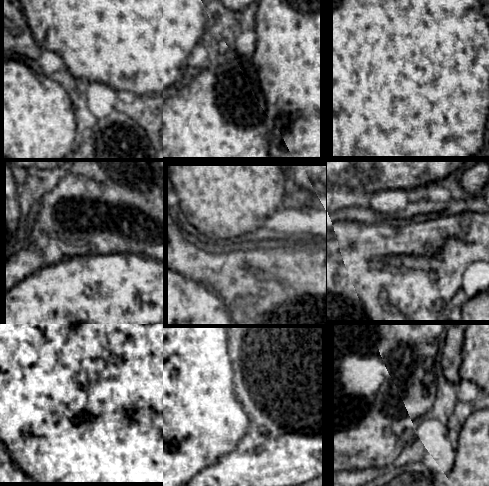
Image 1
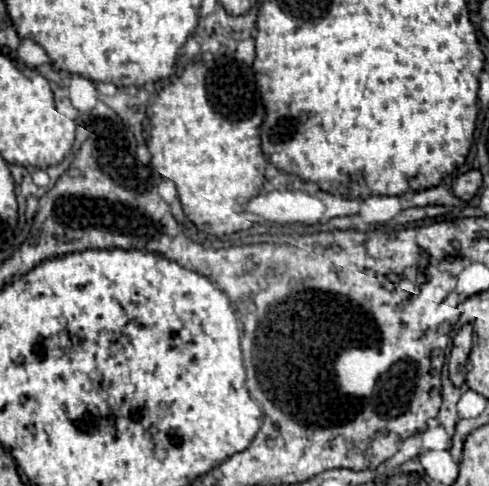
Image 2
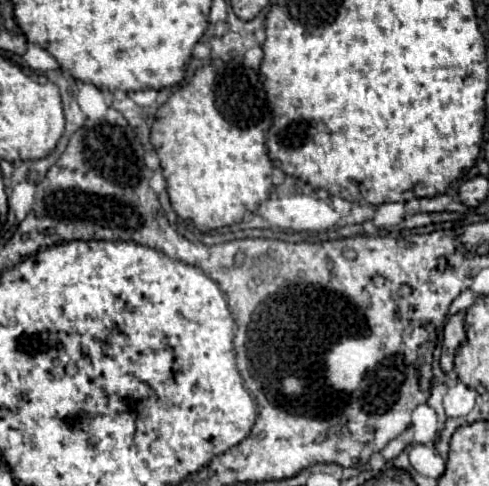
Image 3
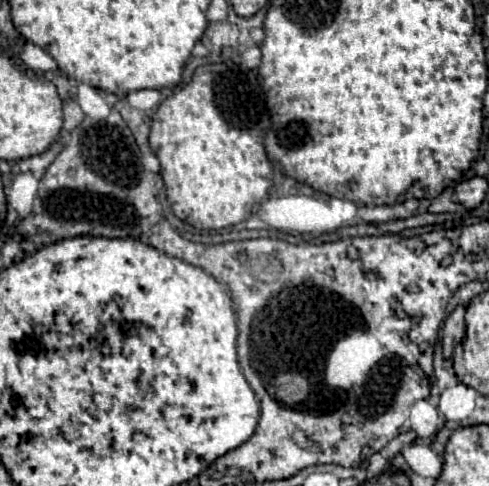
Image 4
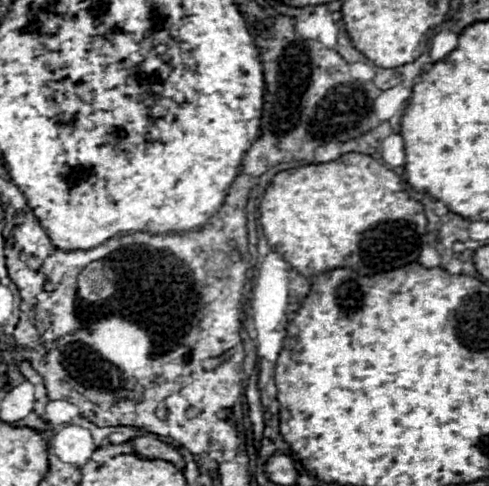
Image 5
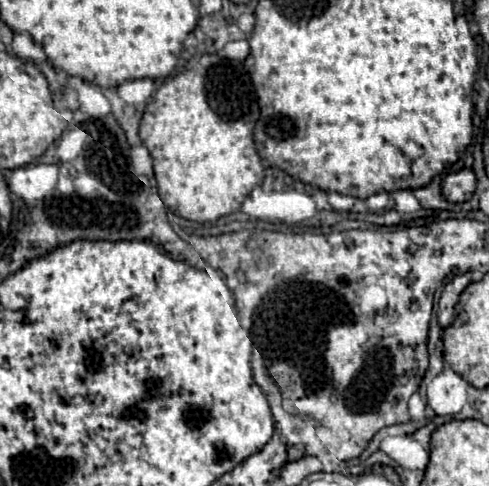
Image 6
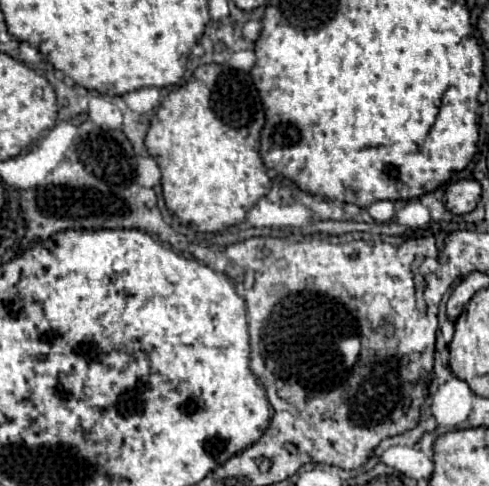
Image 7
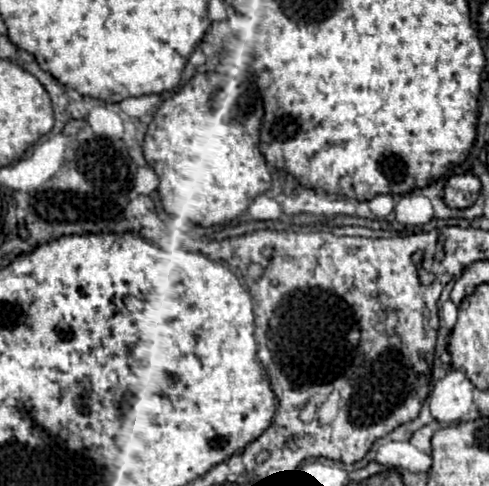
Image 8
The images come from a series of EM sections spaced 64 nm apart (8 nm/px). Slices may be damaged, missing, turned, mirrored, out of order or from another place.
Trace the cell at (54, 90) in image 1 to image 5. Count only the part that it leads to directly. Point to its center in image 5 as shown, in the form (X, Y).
(388, 18)

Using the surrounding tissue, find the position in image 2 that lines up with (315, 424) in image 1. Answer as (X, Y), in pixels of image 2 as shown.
(326, 418)

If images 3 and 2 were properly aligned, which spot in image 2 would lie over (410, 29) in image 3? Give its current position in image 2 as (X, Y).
(400, 24)

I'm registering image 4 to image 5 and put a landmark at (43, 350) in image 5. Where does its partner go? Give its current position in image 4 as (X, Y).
(363, 438)

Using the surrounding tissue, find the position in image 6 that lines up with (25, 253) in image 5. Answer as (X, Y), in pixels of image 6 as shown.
(274, 471)

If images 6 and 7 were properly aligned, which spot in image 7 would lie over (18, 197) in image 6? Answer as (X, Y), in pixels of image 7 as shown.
(11, 188)

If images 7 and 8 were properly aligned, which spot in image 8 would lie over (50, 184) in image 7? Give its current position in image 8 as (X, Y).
(49, 190)

